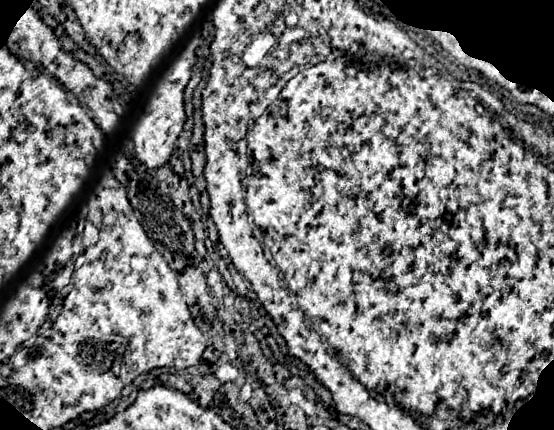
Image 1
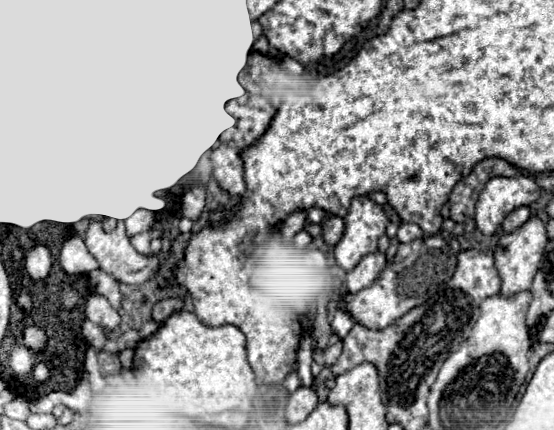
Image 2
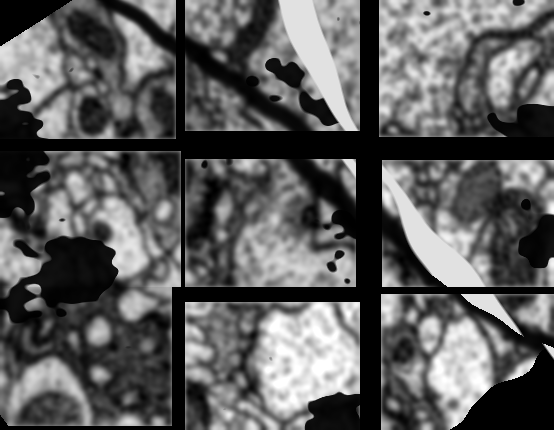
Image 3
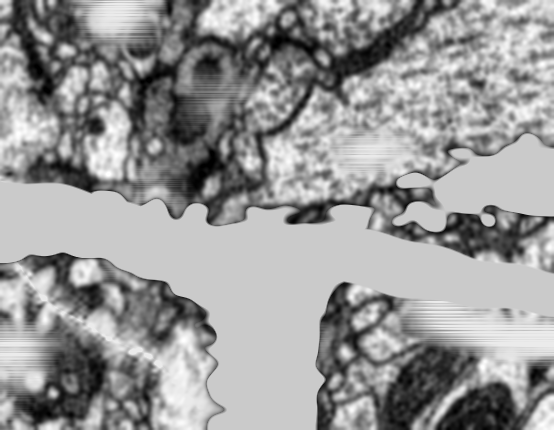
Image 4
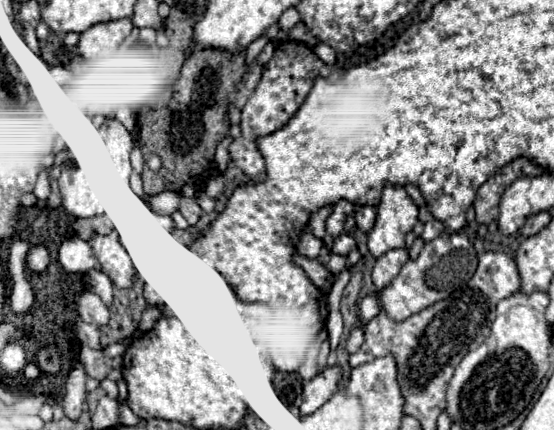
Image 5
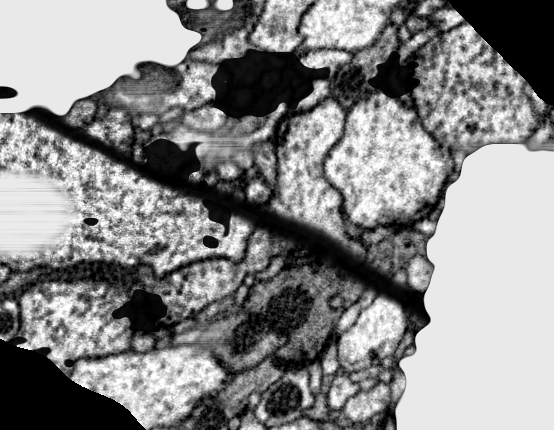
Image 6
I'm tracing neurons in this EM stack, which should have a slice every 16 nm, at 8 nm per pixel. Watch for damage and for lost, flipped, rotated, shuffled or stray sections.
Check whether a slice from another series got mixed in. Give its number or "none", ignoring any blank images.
1

